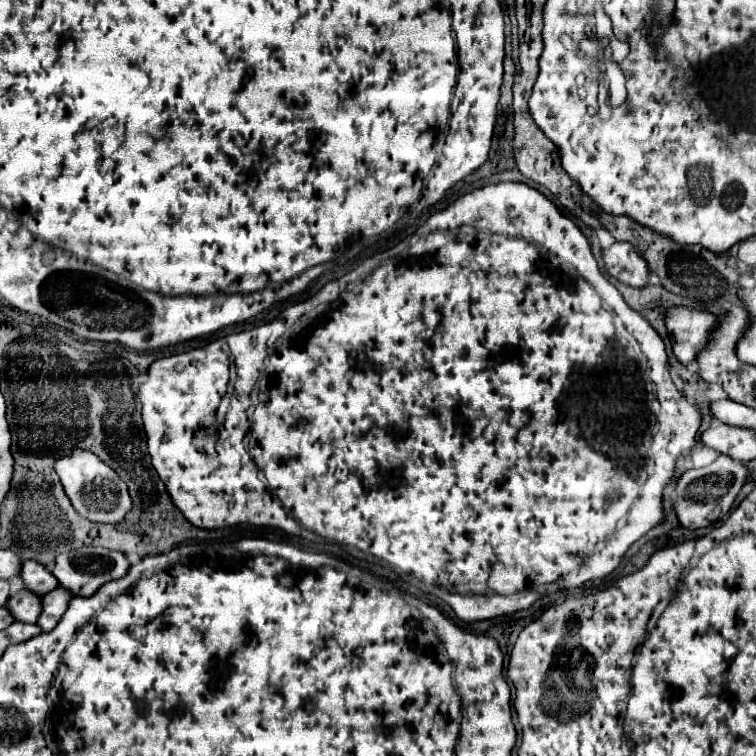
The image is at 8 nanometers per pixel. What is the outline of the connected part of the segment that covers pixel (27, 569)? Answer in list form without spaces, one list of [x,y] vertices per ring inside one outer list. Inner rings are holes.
[[[23,561],[19,577],[25,583],[25,587],[37,595],[45,595],[57,587],[57,581],[53,581],[49,569],[37,561]]]

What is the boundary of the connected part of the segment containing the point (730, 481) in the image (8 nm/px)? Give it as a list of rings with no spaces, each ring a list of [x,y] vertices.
[[[721,455],[707,467],[685,471],[679,477],[673,493],[673,511],[679,523],[687,529],[699,529],[699,527],[707,527],[713,521],[719,521],[729,513],[745,479],[747,479],[745,465],[737,461],[729,461],[727,457],[721,457]]]

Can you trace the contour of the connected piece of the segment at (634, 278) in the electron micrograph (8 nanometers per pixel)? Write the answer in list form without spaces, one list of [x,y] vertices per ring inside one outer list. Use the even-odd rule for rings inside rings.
[[[617,241],[609,249],[603,249],[603,261],[611,277],[631,287],[643,287],[649,281],[645,259],[627,241]]]

